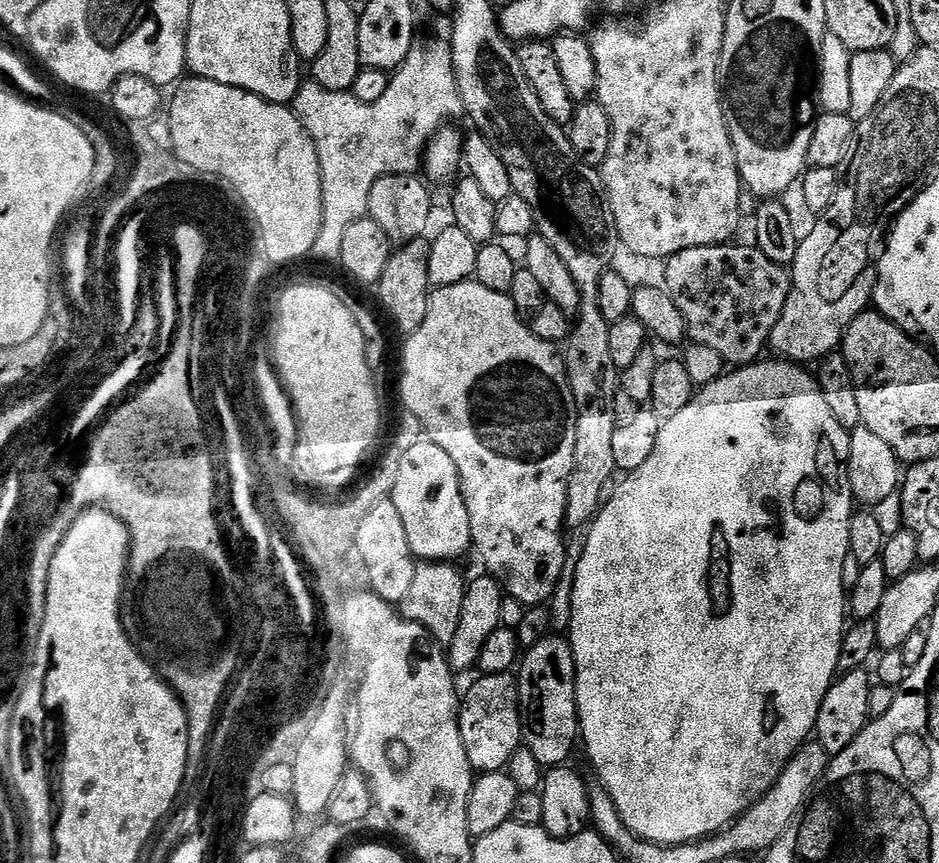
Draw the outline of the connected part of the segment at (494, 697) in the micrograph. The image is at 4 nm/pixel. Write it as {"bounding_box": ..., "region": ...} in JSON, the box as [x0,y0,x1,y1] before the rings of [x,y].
{"bounding_box":[460,672,522,773],"region":[[[503,672],[493,676],[481,675],[468,688],[468,693],[463,693],[460,702],[460,733],[466,750],[466,758],[470,762],[473,773],[505,771],[514,758],[516,751],[522,747],[522,725],[520,722],[520,690],[515,675]]]}

